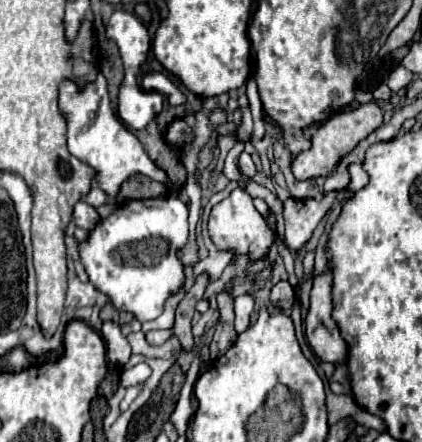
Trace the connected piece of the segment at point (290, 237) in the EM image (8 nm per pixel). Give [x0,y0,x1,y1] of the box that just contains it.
[285,198,325,250]

